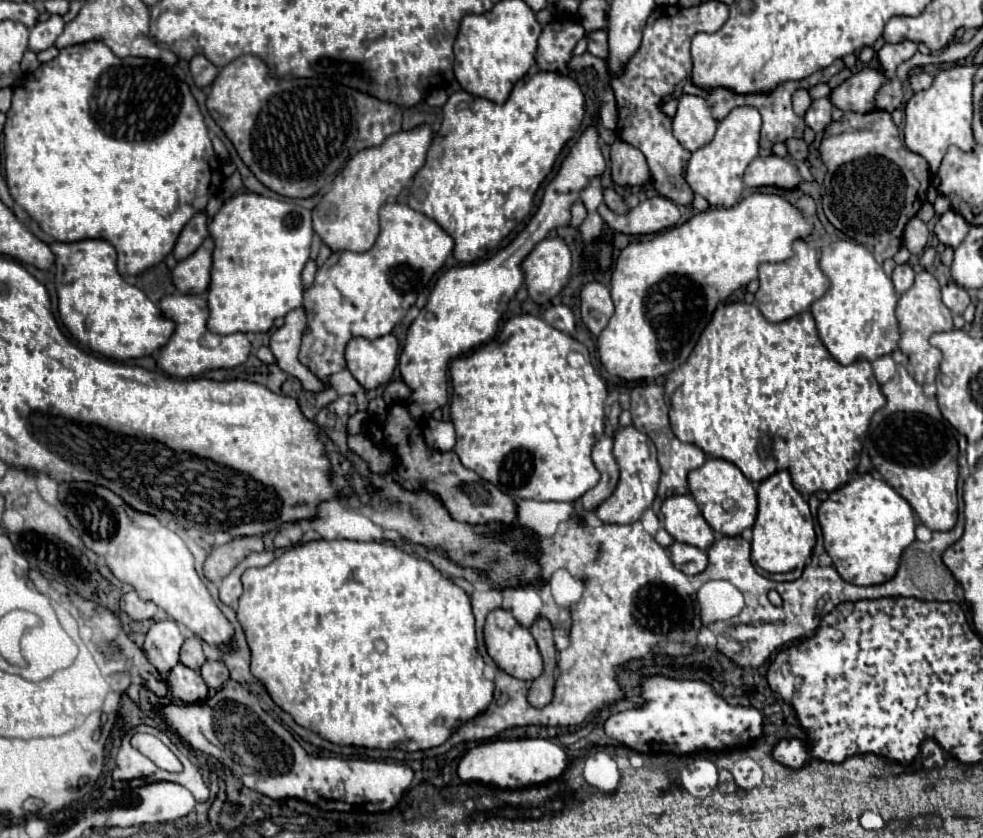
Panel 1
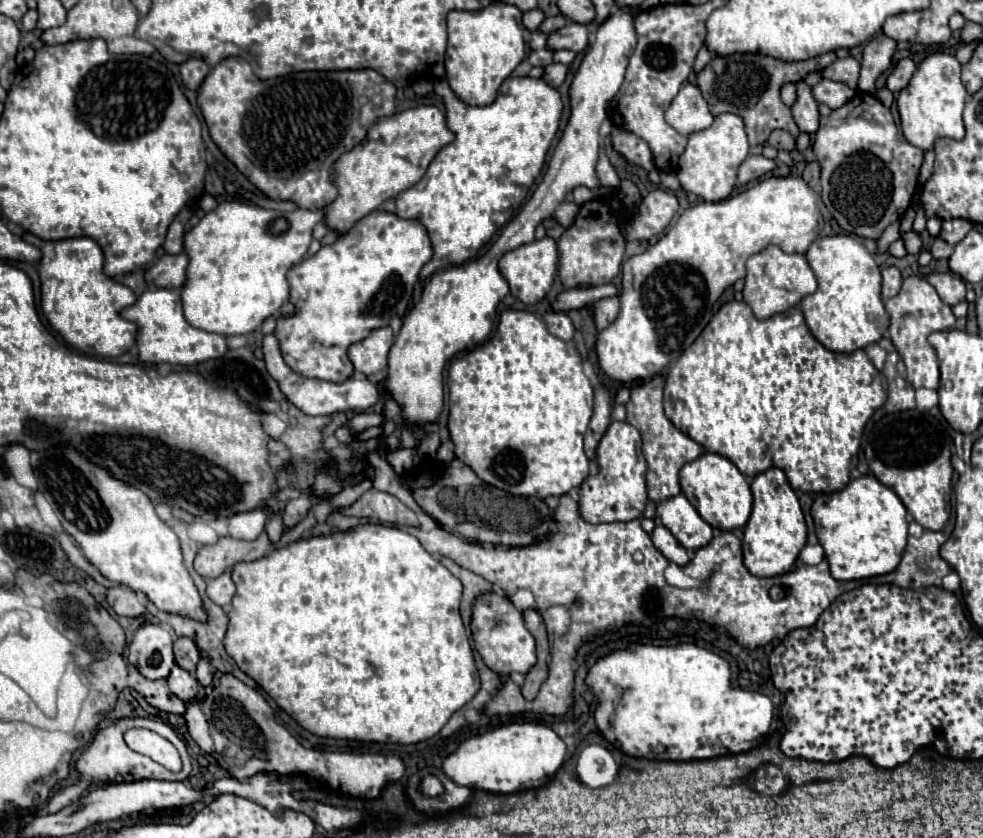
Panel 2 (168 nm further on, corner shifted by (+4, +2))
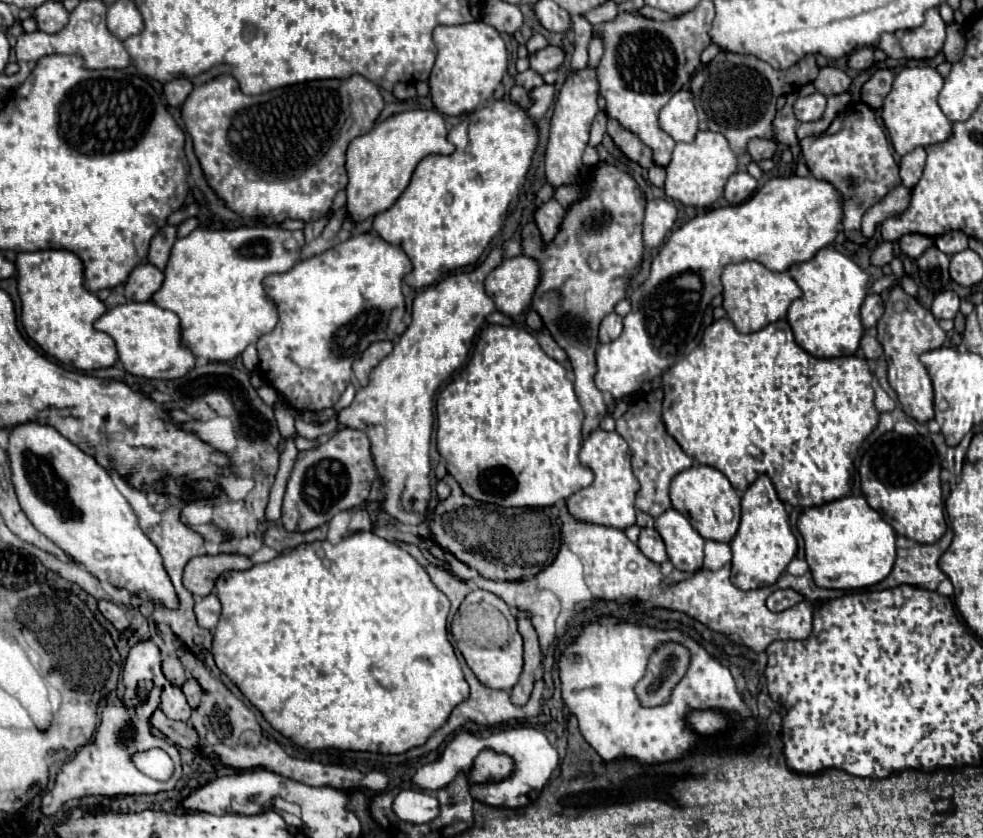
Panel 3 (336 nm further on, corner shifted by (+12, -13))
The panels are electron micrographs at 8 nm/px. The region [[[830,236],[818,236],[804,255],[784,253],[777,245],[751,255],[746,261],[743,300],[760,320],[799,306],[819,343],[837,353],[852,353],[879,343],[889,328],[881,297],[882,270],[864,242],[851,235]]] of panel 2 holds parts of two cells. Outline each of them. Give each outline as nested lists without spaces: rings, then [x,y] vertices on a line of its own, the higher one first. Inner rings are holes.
[[[830,235],[815,239],[804,257],[813,270],[818,287],[799,304],[808,329],[826,349],[852,353],[879,343],[889,328],[889,314],[881,297],[882,270],[865,243],[851,235]]]
[[[767,245],[765,249],[747,259],[744,280],[744,303],[751,307],[755,317],[760,320],[784,312],[792,306],[799,306],[801,299],[815,293],[818,287],[807,258],[801,254],[784,253],[777,245]]]

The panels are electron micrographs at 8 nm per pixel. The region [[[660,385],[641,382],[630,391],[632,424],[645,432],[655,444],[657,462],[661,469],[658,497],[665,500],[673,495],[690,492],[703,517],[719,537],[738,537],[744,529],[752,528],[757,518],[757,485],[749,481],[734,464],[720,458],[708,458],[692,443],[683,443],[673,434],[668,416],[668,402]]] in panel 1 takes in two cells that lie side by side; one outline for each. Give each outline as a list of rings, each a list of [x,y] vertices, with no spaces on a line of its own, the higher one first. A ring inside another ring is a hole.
[[[641,382],[630,391],[630,413],[632,424],[636,429],[645,432],[655,444],[657,462],[661,469],[661,479],[658,486],[658,497],[665,500],[673,495],[685,495],[689,486],[687,477],[691,471],[698,469],[705,463],[707,456],[703,450],[692,443],[683,443],[673,434],[668,416],[668,402],[663,396],[664,389],[660,385]]]
[[[707,457],[701,467],[689,473],[687,481],[689,486],[688,492],[690,492],[695,502],[699,505],[707,523],[715,529],[716,535],[719,537],[722,535],[738,537],[744,529],[752,528],[757,518],[757,485],[749,481],[734,463],[730,463],[725,459]]]

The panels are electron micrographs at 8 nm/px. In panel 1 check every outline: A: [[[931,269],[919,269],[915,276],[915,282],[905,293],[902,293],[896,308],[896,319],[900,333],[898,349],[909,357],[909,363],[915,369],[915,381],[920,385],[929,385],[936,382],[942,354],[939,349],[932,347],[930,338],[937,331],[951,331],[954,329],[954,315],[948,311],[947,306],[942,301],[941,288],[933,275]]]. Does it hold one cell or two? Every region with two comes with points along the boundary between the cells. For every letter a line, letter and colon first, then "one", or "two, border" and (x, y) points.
A: one

